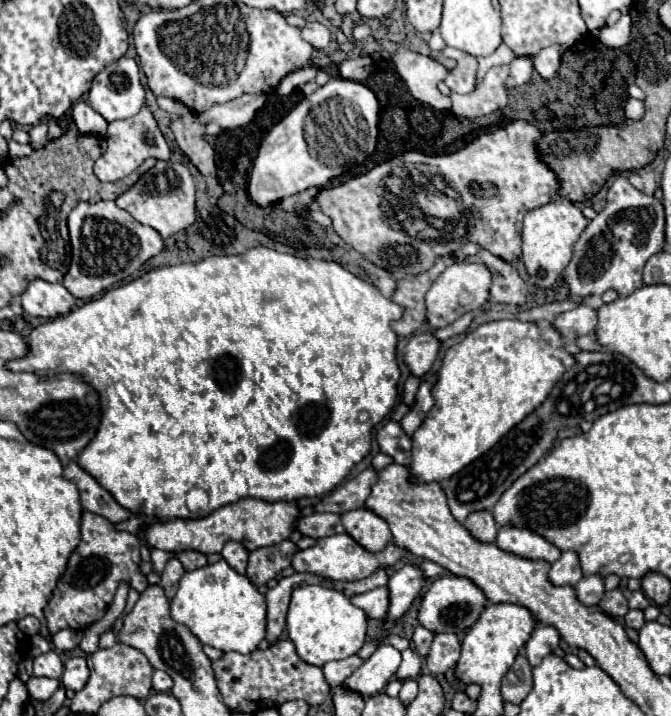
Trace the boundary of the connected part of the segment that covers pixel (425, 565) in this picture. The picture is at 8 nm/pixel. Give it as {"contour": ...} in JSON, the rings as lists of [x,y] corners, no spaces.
{"contour":[[[423,561],[423,563],[419,565],[419,569],[421,569],[421,571],[423,571],[423,575],[425,575],[425,577],[429,577],[429,579],[435,579],[435,577],[439,577],[439,575],[445,575],[445,573],[447,573],[441,565],[437,565],[437,563],[433,563],[433,561]]]}

